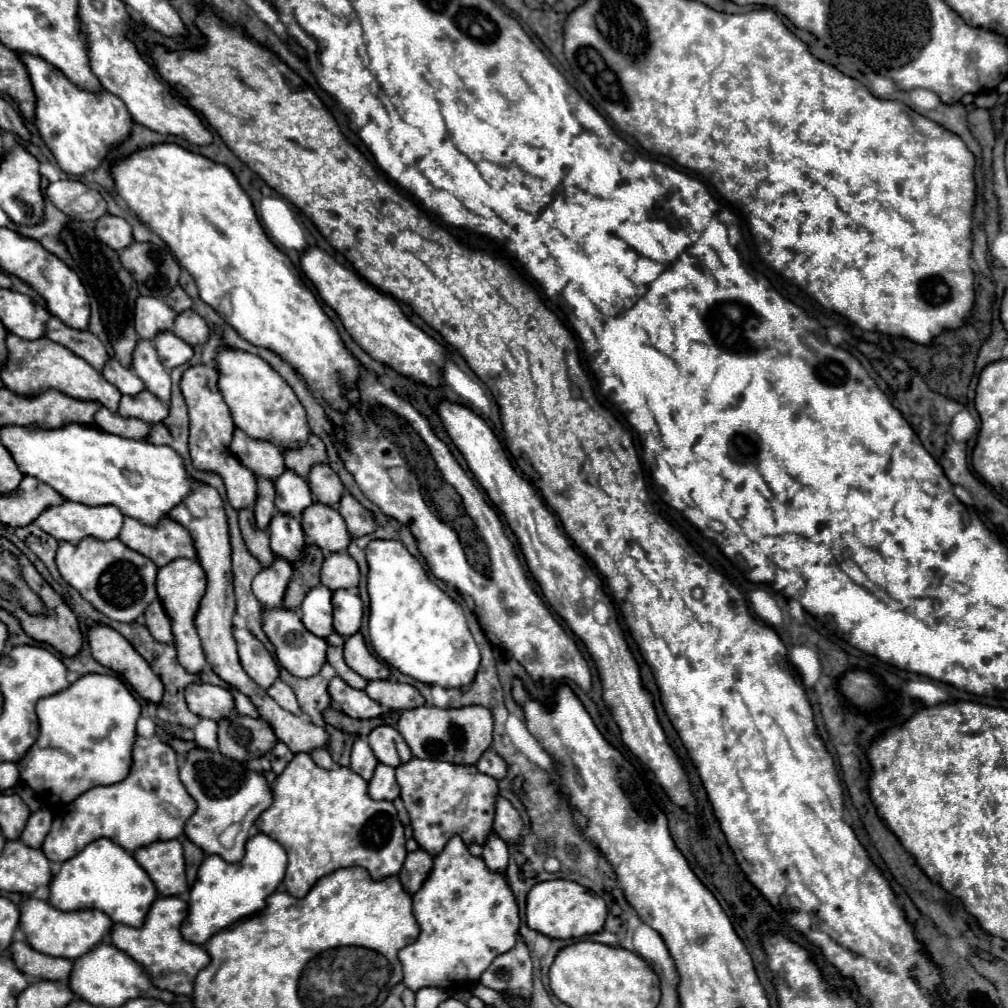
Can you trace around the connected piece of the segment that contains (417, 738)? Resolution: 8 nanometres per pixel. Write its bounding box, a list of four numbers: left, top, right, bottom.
[396,705,492,763]

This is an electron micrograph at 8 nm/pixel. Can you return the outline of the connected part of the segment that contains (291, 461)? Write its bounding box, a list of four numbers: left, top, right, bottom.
[282,435,326,477]

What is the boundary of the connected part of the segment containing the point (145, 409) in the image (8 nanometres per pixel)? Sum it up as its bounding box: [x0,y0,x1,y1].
[118,389,168,425]

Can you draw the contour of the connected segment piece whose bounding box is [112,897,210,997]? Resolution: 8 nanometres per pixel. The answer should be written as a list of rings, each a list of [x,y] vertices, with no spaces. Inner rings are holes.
[[[158,897],[150,907],[150,913],[142,927],[128,927],[128,925],[114,925],[112,929],[112,945],[120,951],[128,953],[136,959],[152,977],[154,985],[160,989],[168,989],[176,995],[192,995],[194,993],[194,979],[200,969],[210,963],[210,955],[202,945],[190,943],[182,937],[180,925],[188,917],[188,903],[180,897]]]

